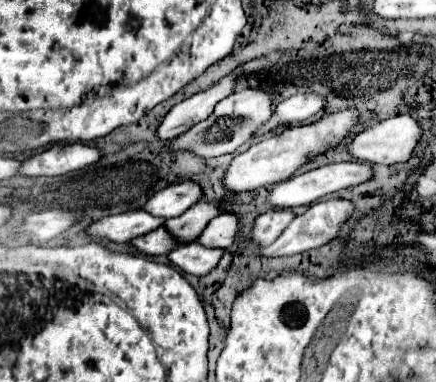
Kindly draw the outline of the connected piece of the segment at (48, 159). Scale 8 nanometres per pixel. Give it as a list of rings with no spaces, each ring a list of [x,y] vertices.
[[[57,143],[51,149],[45,149],[43,153],[37,153],[23,161],[19,173],[29,177],[53,177],[53,175],[65,175],[77,169],[83,169],[87,165],[97,163],[103,157],[103,153],[93,145],[83,143]]]

